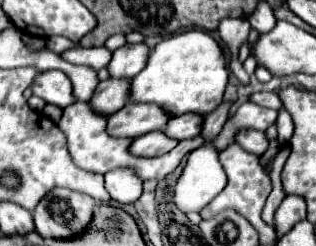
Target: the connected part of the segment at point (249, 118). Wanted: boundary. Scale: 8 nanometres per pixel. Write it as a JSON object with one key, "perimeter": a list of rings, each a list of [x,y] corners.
{"perimeter":[[[243,103],[235,115],[231,115],[223,127],[223,131],[211,141],[217,151],[225,151],[231,143],[235,143],[235,135],[243,129],[257,129],[267,131],[277,121],[277,111],[259,107],[257,103]]]}

